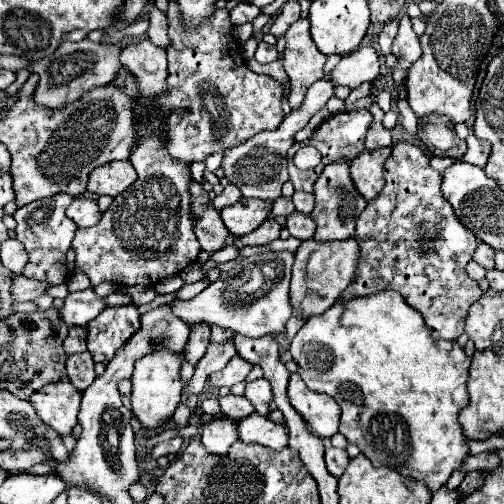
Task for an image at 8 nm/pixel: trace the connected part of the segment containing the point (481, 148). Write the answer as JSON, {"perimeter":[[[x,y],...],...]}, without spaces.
{"perimeter":[[[469,134],[467,136],[467,146],[469,148],[467,148],[463,160],[469,162],[469,164],[475,164],[479,168],[485,168],[487,158],[489,158],[489,152],[491,152],[491,144],[487,140],[479,140],[477,136]]]}

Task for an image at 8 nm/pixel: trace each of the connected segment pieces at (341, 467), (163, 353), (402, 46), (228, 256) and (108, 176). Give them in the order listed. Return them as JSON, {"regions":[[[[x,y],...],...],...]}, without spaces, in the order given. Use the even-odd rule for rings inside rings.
{"regions":[[[[327,448],[325,450],[325,464],[327,464],[327,470],[335,476],[335,478],[341,478],[341,474],[345,472],[347,464],[349,464],[349,456],[345,450],[339,450],[339,448]]],[[[169,348],[155,350],[135,362],[135,372],[131,376],[131,404],[133,404],[133,414],[139,418],[139,422],[147,430],[155,430],[159,424],[167,422],[175,408],[181,402],[181,364],[185,362],[185,352],[173,352]]],[[[405,14],[401,20],[399,20],[399,32],[397,32],[397,38],[393,42],[393,54],[397,54],[401,60],[397,64],[397,68],[393,70],[393,80],[397,84],[401,84],[407,76],[407,68],[413,60],[417,60],[421,56],[421,46],[419,46],[419,38],[417,34],[413,32],[411,28],[411,20],[409,16]]],[[[234,245],[227,246],[219,251],[211,253],[210,259],[215,261],[216,263],[224,263],[232,259],[235,259],[238,256],[238,253],[239,249]]],[[[109,162],[91,172],[87,190],[93,194],[117,196],[137,180],[137,172],[129,162]]]]}

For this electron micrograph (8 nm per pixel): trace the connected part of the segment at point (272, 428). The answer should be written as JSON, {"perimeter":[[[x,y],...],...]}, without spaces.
{"perimeter":[[[251,414],[237,422],[239,440],[247,444],[261,444],[273,450],[287,446],[287,428],[273,424],[267,416]]]}

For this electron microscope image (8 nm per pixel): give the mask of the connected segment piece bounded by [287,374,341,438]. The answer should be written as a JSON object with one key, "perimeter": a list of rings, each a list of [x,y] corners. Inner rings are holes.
{"perimeter":[[[291,374],[287,394],[291,406],[301,414],[313,434],[331,438],[337,432],[341,410],[331,396],[311,392],[299,374]]]}

